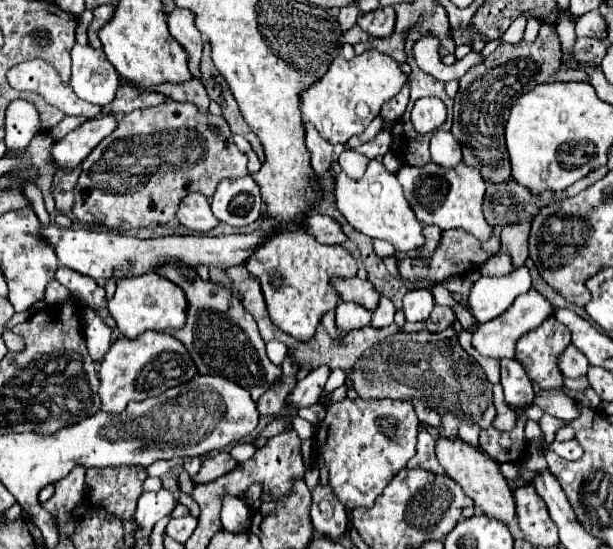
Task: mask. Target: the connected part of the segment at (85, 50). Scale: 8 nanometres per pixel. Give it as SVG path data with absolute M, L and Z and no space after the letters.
M88 45L72 47L72 87L74 93L96 105L106 105L114 99L120 87L118 73L112 63L102 55L100 49L90 49Z

